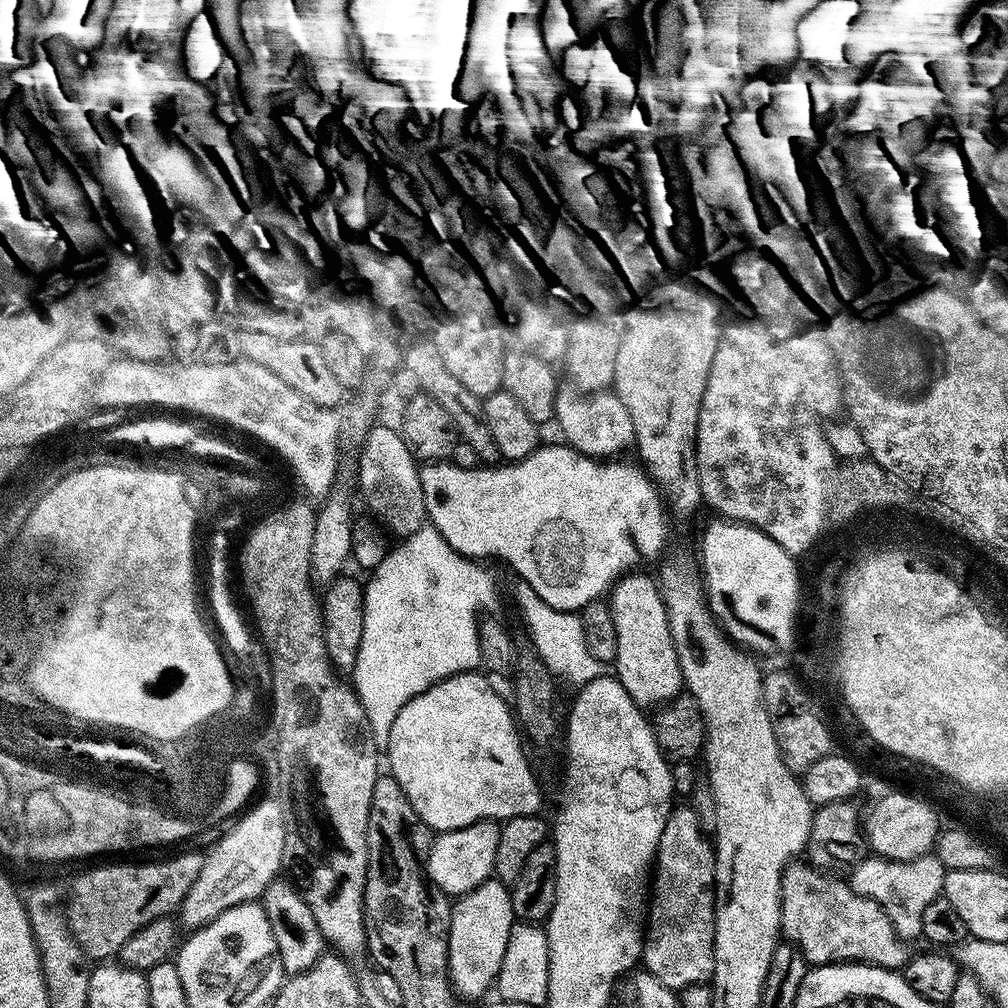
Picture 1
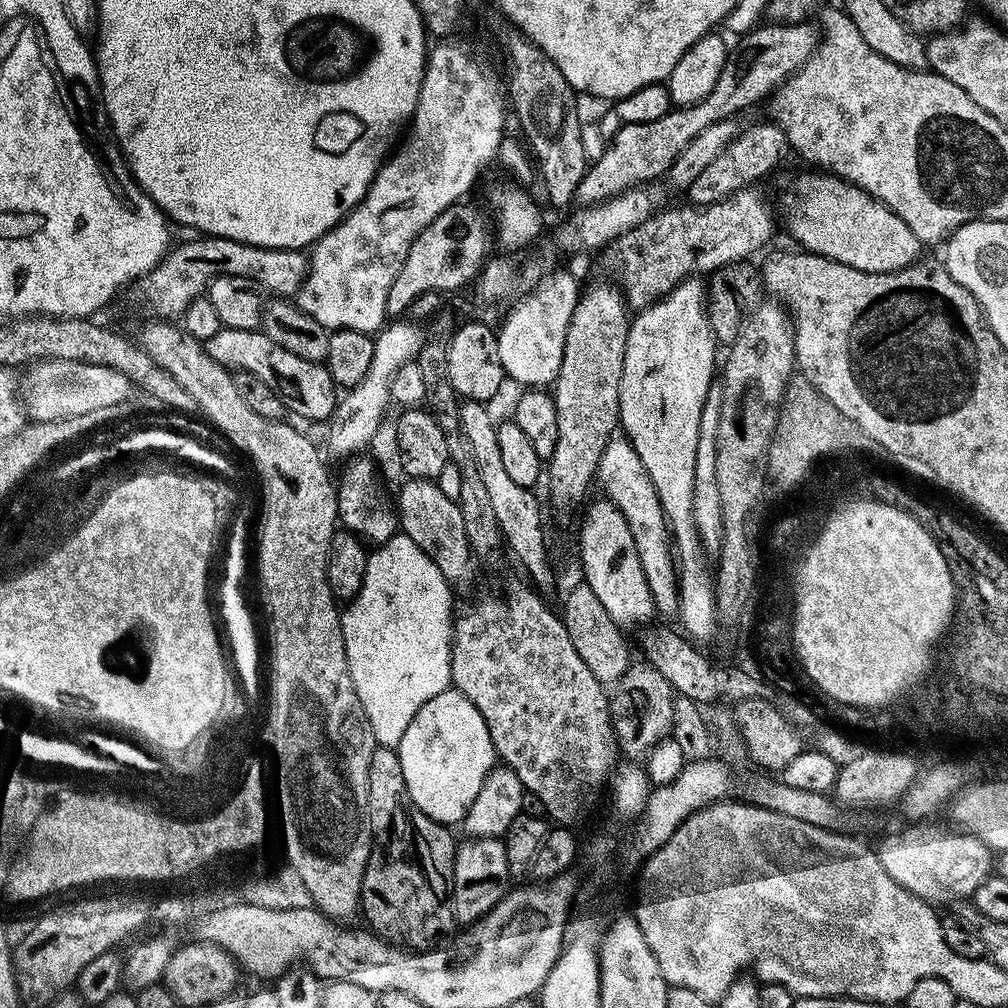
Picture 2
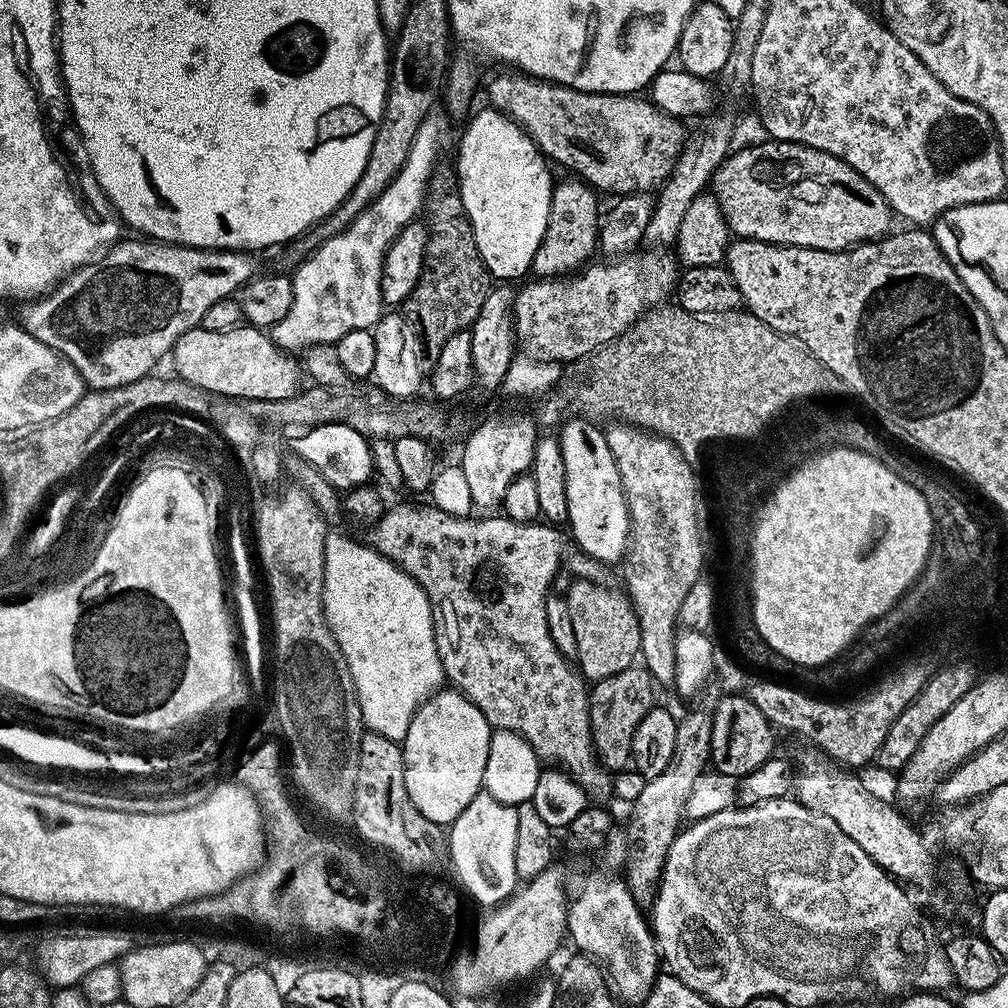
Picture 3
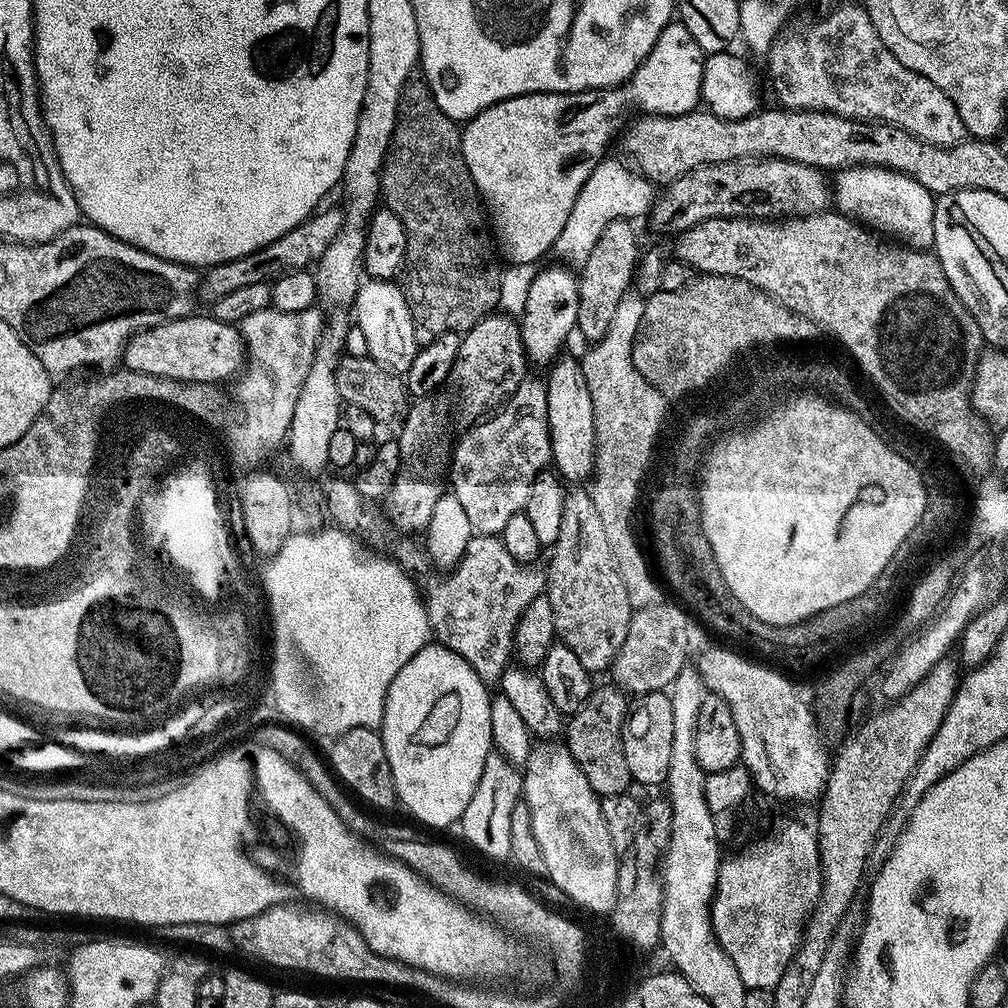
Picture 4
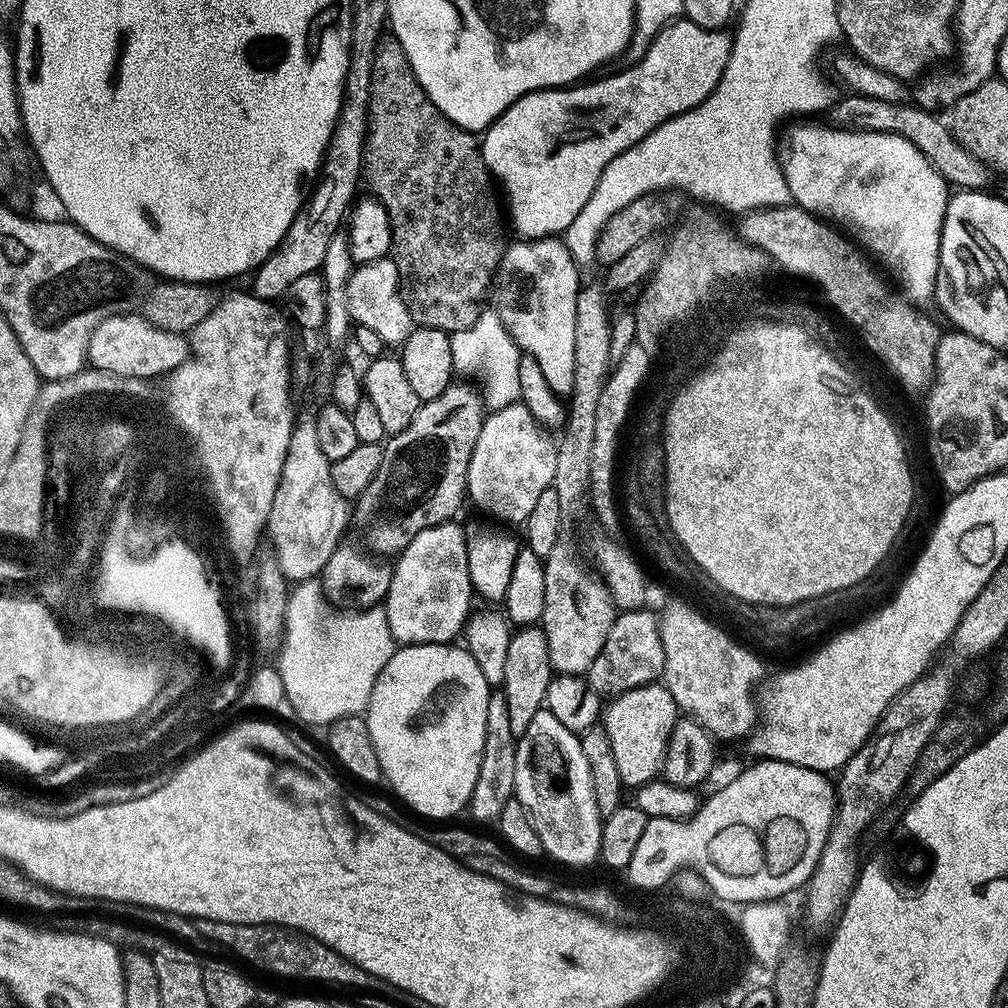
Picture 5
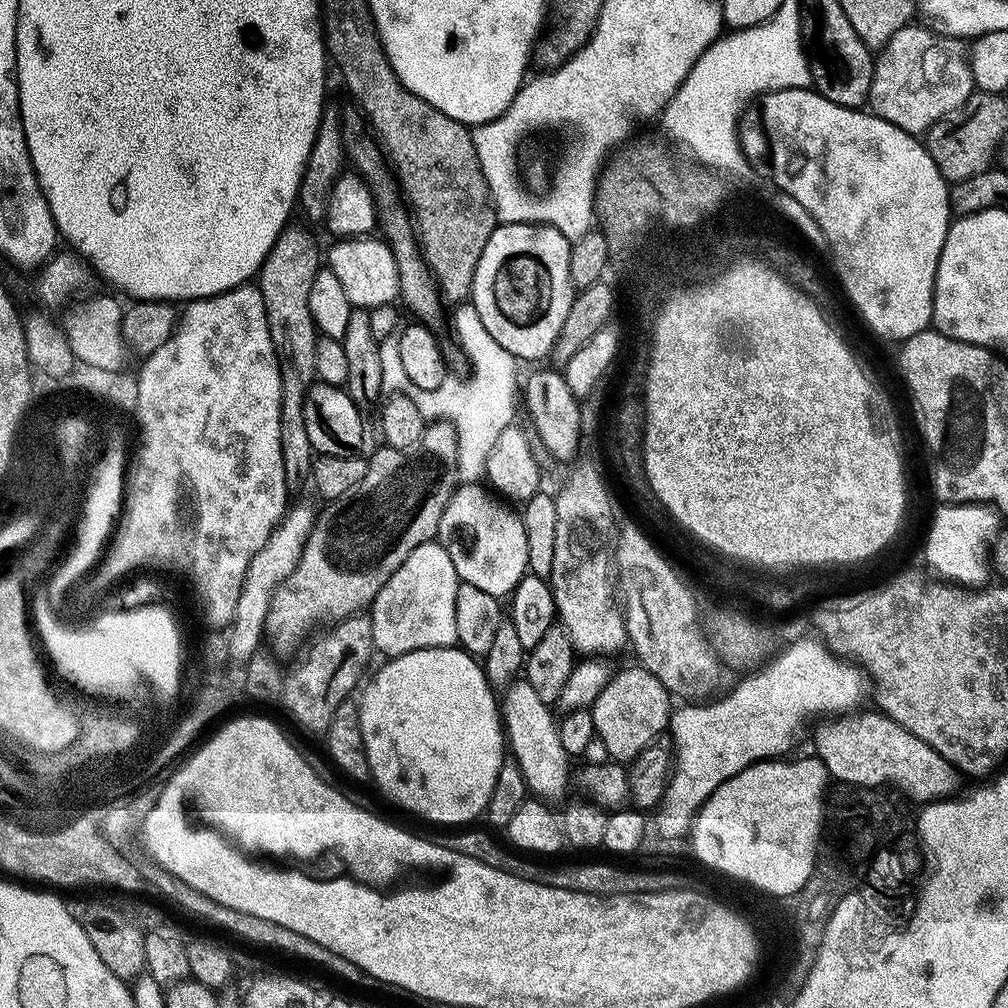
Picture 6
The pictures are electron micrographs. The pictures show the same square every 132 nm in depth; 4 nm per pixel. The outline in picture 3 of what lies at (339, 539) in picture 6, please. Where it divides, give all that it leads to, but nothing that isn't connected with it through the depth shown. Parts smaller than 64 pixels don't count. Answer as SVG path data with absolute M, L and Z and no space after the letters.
M648 251L652 252L642 253L641 260L636 254L624 254L619 258L605 259L605 264L588 262L567 276L540 278L535 281L537 284L528 284L521 292L517 291L512 302L514 336L519 345L520 342L524 345L525 355L543 362L567 362L591 355L603 344L622 335L647 309L663 305L676 287L678 261L671 251Z

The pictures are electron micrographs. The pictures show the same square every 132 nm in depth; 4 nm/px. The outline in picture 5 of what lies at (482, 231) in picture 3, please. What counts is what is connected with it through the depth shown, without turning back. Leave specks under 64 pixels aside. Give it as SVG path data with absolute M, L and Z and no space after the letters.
M677 18L651 38L649 48L637 64L601 80L527 92L483 129L485 165L495 183L499 187L501 184L508 195L506 212L512 215L512 224L520 231L519 235L526 240L541 240L544 236L556 238L564 234L589 201L610 161L634 147L662 122L697 108L714 91L730 62L733 39L731 31L703 28L690 19Z

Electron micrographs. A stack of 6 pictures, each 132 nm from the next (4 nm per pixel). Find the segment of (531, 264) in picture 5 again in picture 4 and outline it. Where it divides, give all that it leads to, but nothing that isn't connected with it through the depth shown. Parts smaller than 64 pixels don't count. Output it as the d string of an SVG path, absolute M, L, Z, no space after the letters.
M557 359L546 377L549 436L552 439L551 463L565 481L584 482L593 475L596 467L594 402L590 402L590 390L586 386L586 374L582 374L580 360L564 359Z

